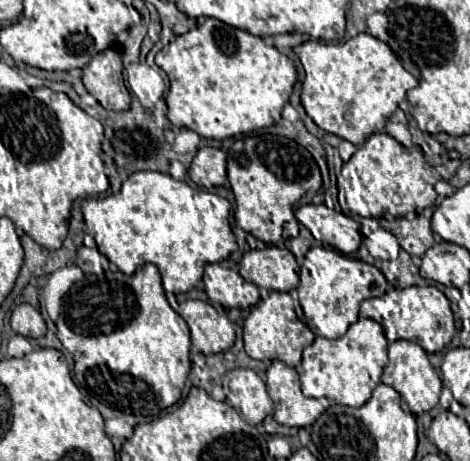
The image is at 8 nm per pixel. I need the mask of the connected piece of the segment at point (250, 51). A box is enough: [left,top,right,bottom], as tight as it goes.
[156,17,298,139]

